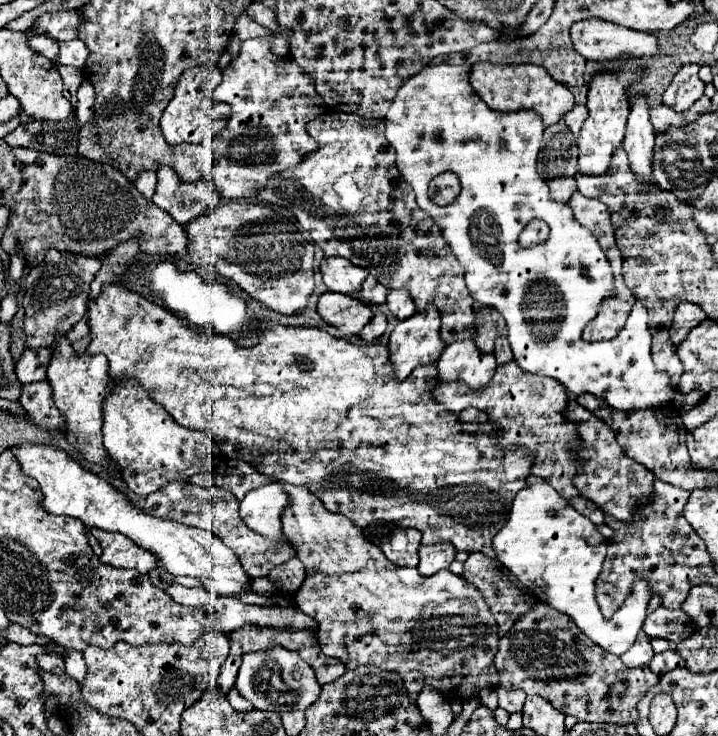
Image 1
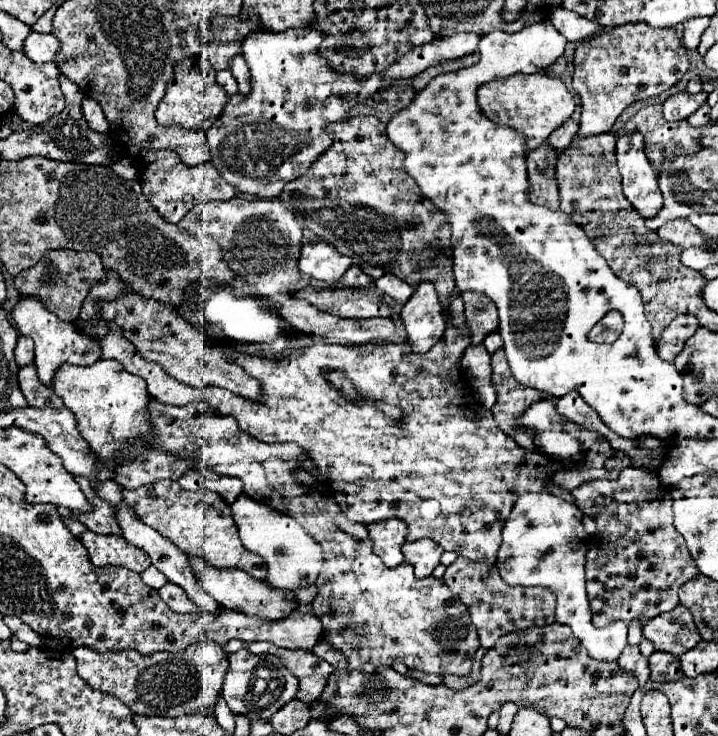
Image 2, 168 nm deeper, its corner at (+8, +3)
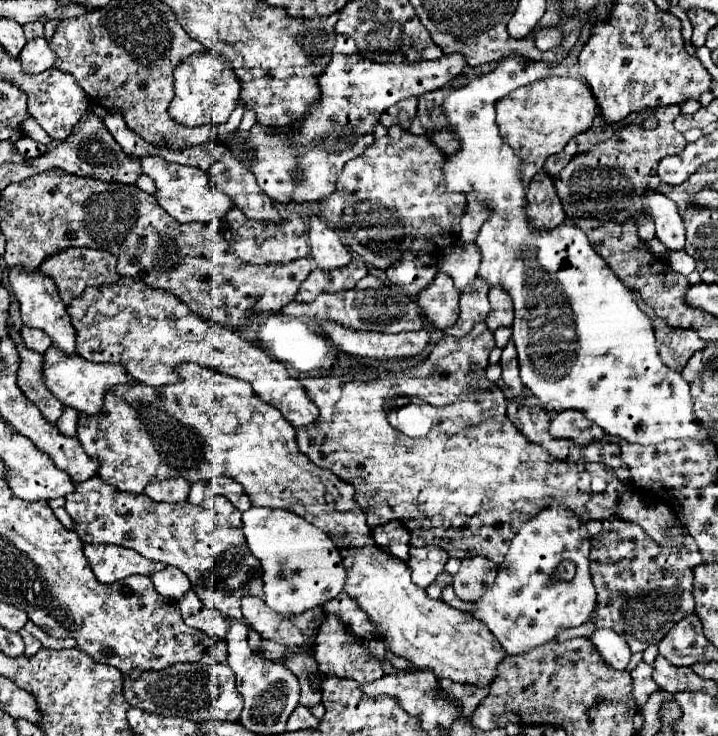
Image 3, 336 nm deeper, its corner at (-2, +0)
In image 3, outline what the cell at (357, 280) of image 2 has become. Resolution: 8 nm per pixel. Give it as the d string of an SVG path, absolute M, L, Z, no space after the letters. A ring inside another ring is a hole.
M352 260L342 270L314 270L300 286L296 302L312 302L320 292L340 292L356 286L358 280L368 276L368 268L362 260Z

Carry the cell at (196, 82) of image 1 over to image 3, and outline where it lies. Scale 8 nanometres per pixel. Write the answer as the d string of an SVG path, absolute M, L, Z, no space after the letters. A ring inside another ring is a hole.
M198 52L188 56L174 72L174 100L168 106L172 120L184 126L202 126L202 124L224 124L234 110L240 98L240 82L230 70L230 64L216 54Z

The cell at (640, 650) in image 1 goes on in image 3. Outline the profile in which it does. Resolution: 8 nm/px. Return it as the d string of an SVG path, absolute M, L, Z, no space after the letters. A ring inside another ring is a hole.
M642 660L630 674L632 674L632 680L634 680L634 692L632 692L634 700L636 700L638 706L642 706L652 692L660 690L658 684L652 680L652 666Z

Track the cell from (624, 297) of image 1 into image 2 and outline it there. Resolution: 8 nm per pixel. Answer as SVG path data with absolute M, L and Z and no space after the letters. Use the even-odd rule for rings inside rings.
M610 311L592 331L590 339L598 343L614 343L622 331L622 315L618 311Z

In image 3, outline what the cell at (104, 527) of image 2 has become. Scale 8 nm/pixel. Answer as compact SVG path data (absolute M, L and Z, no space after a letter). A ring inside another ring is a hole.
M94 476L84 482L76 484L74 494L66 496L66 512L74 520L74 532L84 538L84 542L94 542L94 544L116 544L124 548L132 548L140 552L142 556L150 560L158 560L170 566L180 568L192 584L192 590L202 598L202 602L210 608L220 610L222 614L230 618L240 618L240 598L246 594L256 594L260 596L264 590L262 582L262 568L260 562L250 554L246 546L246 538L242 534L242 512L234 508L234 504L224 498L224 496L212 496L202 504L190 504L188 500L184 502L174 502L174 504L164 504L164 502L154 502L146 494L134 494L134 492L120 492L114 490L110 484L102 482L102 478Z

